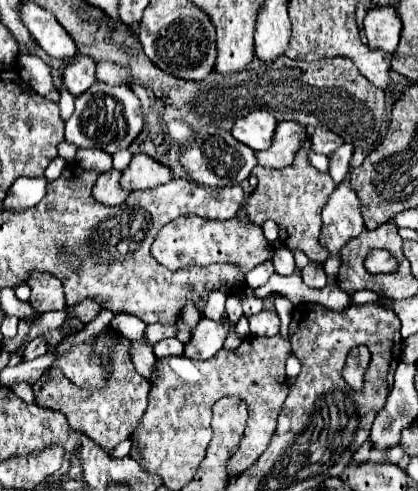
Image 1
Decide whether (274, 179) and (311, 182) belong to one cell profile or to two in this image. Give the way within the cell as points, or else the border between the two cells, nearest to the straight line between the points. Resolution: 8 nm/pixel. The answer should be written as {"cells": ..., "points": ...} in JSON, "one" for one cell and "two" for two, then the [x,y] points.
{"cells":"one","points":[[293,181]]}

